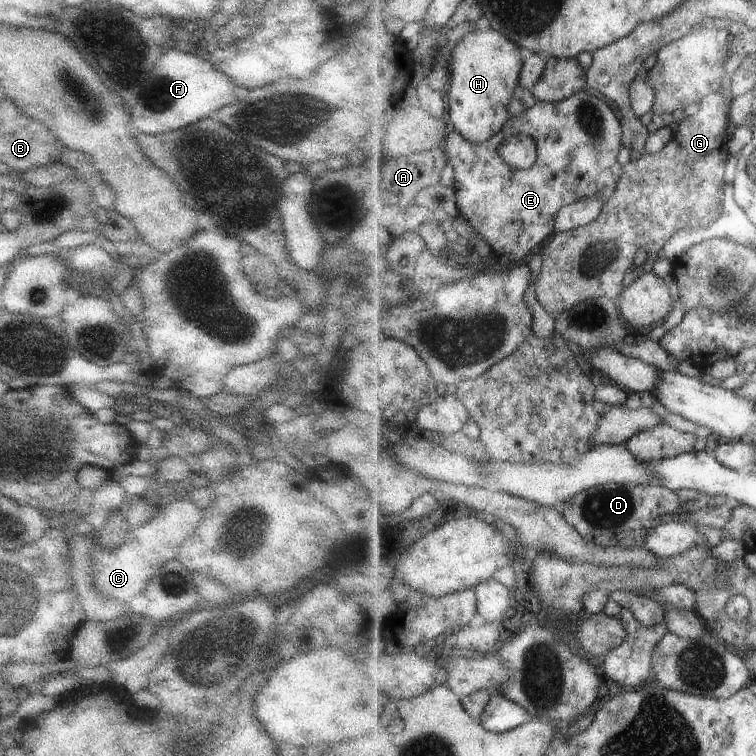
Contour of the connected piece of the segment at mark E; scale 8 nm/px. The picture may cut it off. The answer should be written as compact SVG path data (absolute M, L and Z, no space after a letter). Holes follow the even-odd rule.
M584 89L559 102L539 101L522 116L511 116L505 128L487 143L471 142L451 128L443 147L455 171L460 216L489 241L500 259L510 264L519 262L533 250L541 249L556 232L557 212L565 205L598 193L604 203L612 198L624 174L618 161L623 136L617 114ZM510 132L530 136L536 142L538 155L531 168L515 168L501 156L499 147Z

